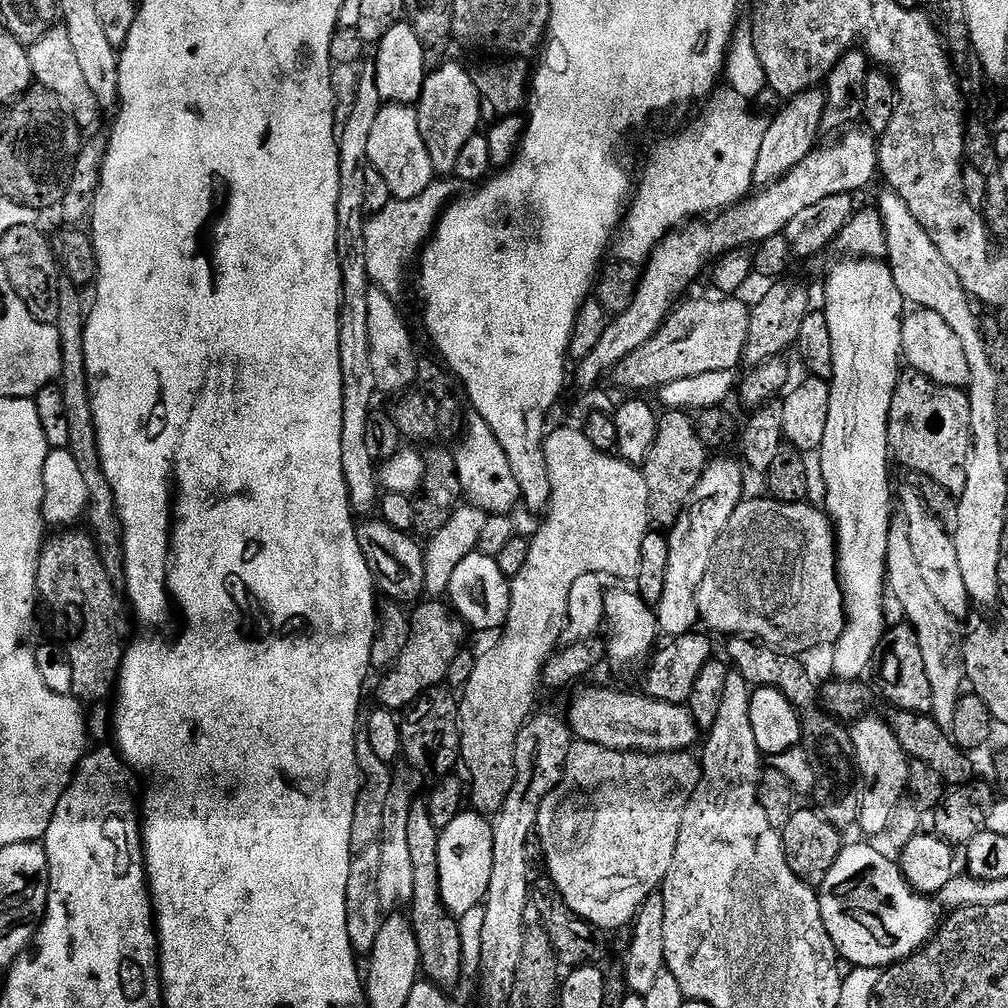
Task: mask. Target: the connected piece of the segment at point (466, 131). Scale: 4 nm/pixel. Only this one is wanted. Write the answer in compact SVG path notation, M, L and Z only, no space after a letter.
M444 64L437 72L429 71L424 77L424 89L418 103L416 113L420 119L422 138L426 142L426 150L430 154L433 173L451 177L458 166L458 154L462 154L462 146L477 135L480 124L480 108L482 101L476 89L473 73L467 72L460 64Z

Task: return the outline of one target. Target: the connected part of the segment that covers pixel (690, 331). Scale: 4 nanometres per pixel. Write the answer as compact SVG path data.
M740 298L716 299L720 300L681 303L646 346L634 350L634 354L621 360L612 371L610 380L616 383L615 387L628 394L648 394L644 392L665 388L670 382L682 382L682 378L739 369L750 334L752 314L749 305L744 305Z

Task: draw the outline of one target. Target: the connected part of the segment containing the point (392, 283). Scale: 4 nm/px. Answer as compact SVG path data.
M433 182L418 198L397 200L393 198L386 210L373 212L364 225L364 245L366 246L366 270L369 281L381 288L387 296L400 298L404 283L408 280L408 267L417 263L425 244L432 238L436 223L443 216L450 203L448 188L444 182Z

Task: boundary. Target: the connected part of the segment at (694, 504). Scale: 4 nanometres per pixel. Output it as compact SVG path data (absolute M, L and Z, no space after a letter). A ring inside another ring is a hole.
M709 459L698 486L693 490L692 497L684 508L684 513L676 519L675 526L667 533L670 558L666 570L666 586L659 604L654 608L661 637L687 636L695 629L692 627L697 627L700 611L696 592L702 586L702 578L706 578L712 551L722 530L726 530L726 522L730 522L734 510L746 496L745 469L741 461L736 460Z

